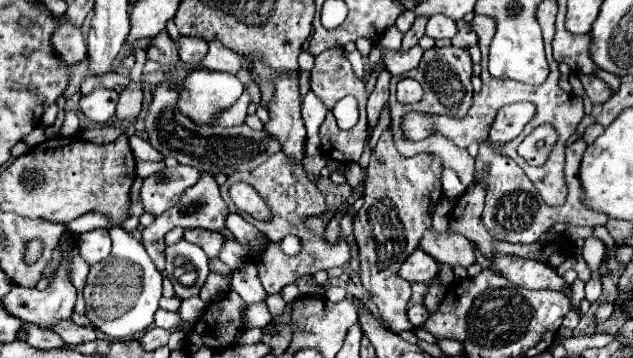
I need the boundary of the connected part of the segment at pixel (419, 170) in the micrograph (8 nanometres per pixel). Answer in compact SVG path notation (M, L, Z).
M386 128L372 150L364 180L364 206L354 218L354 240L360 248L360 280L378 306L382 320L392 332L412 330L406 316L410 300L410 282L398 276L402 262L418 248L422 234L432 226L432 214L442 198L442 162L438 156L418 154L404 158L394 142L392 130Z

